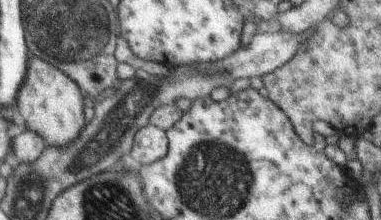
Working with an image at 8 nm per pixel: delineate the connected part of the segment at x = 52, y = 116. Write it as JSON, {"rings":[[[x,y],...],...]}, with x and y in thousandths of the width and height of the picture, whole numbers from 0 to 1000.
{"rings":[[[81,250],[68,377],[58,391],[45,450],[45,495],[66,545],[68,586],[110,618],[126,668],[173,673],[213,618],[228,573],[226,523],[220,523],[220,441],[218,414],[192,355],[121,273]]]}

